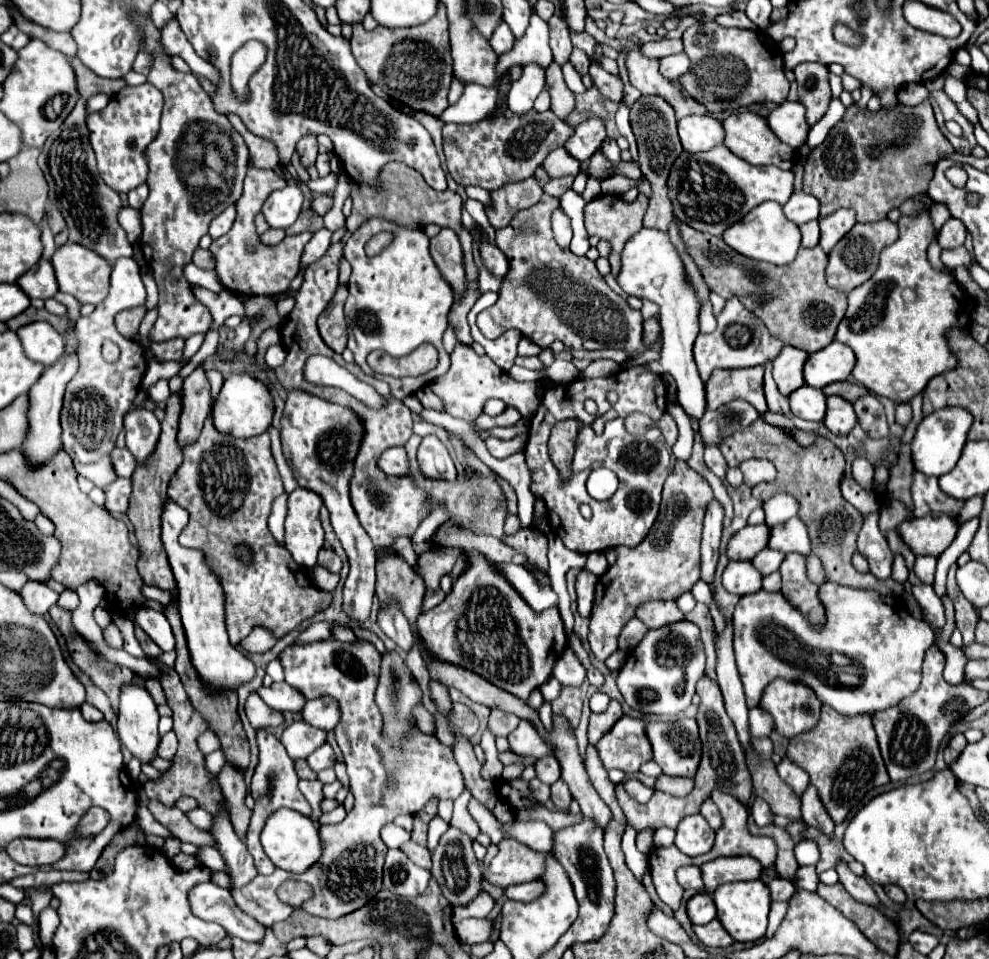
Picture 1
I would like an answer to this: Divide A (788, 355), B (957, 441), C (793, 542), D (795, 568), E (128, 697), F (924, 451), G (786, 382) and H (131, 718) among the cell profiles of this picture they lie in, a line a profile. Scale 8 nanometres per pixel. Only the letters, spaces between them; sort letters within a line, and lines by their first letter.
A G
B F
C
D
E H

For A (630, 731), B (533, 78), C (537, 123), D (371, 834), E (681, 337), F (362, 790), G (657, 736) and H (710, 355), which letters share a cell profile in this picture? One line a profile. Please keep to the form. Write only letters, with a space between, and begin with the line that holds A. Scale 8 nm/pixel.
A
B
C
D F
E
G
H

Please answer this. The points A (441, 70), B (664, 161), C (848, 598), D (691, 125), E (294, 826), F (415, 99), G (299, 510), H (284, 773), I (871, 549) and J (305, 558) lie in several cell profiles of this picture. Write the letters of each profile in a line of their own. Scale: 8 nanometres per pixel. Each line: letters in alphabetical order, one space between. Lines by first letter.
A F
B
C
D
E
G J
H
I

